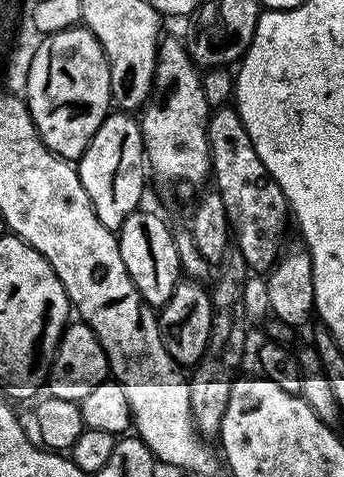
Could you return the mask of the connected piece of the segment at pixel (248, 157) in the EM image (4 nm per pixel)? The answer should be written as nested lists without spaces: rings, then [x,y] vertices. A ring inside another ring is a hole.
[[[215,108],[206,126],[210,144],[212,185],[224,199],[226,218],[230,220],[236,248],[242,252],[251,270],[269,270],[278,260],[283,248],[282,232],[286,229],[286,217],[288,221],[284,191],[280,191],[280,187],[266,172],[260,155],[256,155],[256,147],[240,119],[237,108]]]

